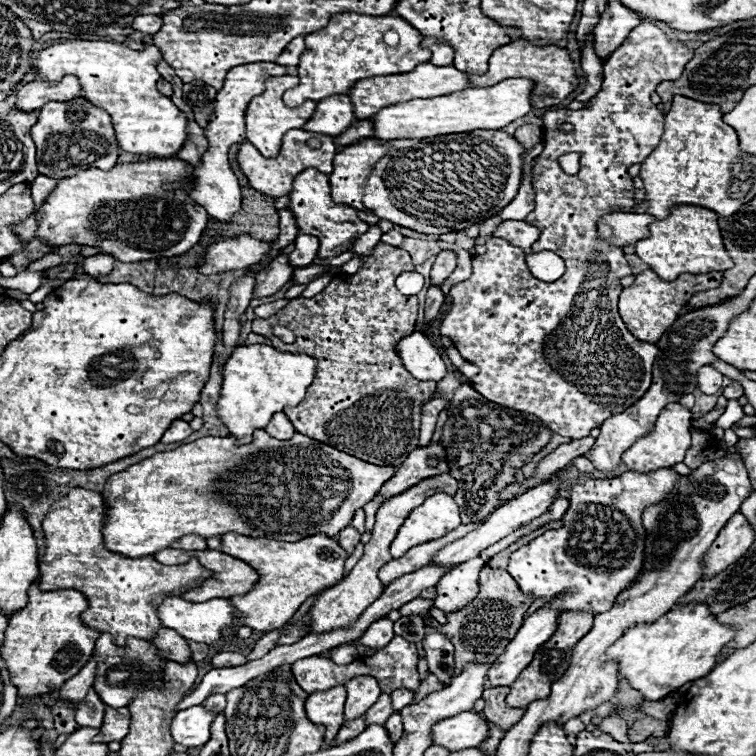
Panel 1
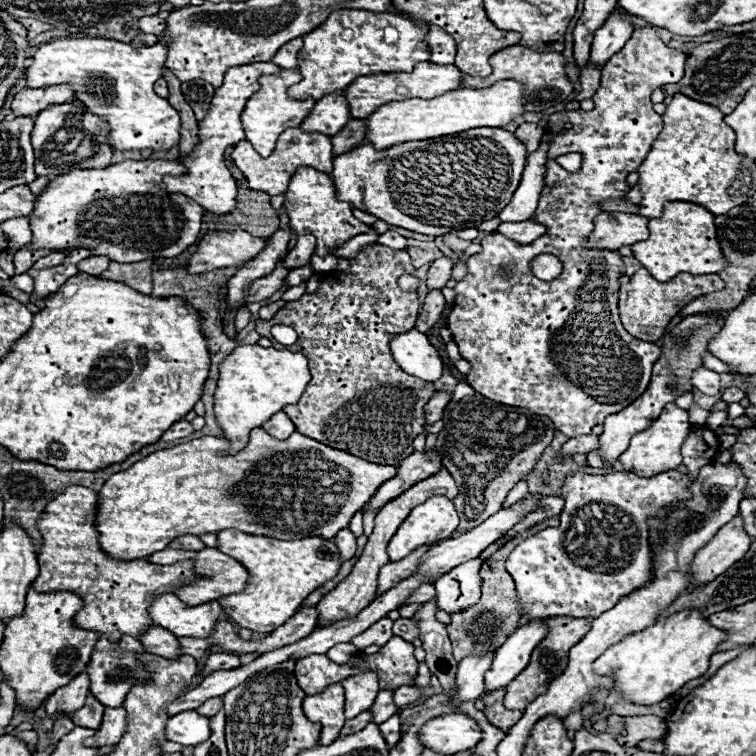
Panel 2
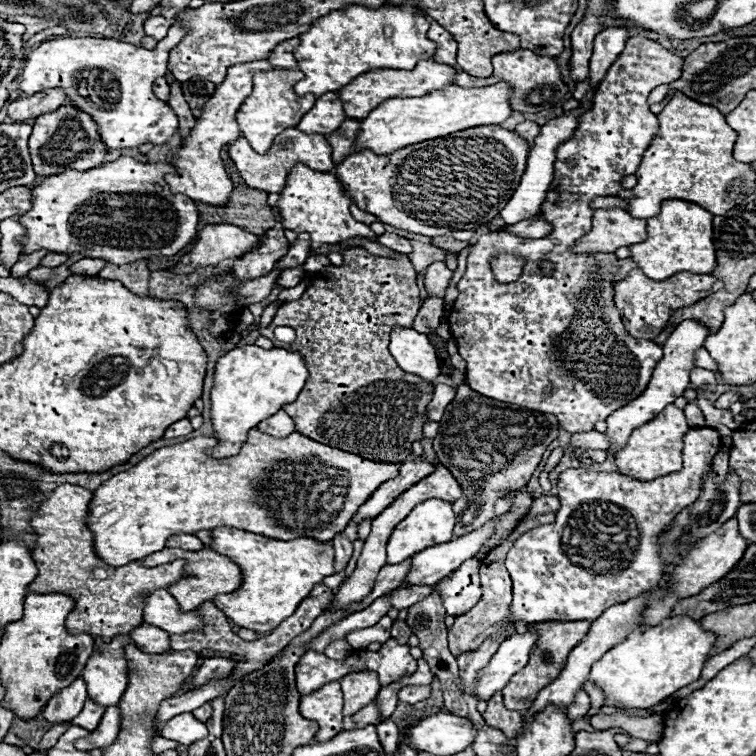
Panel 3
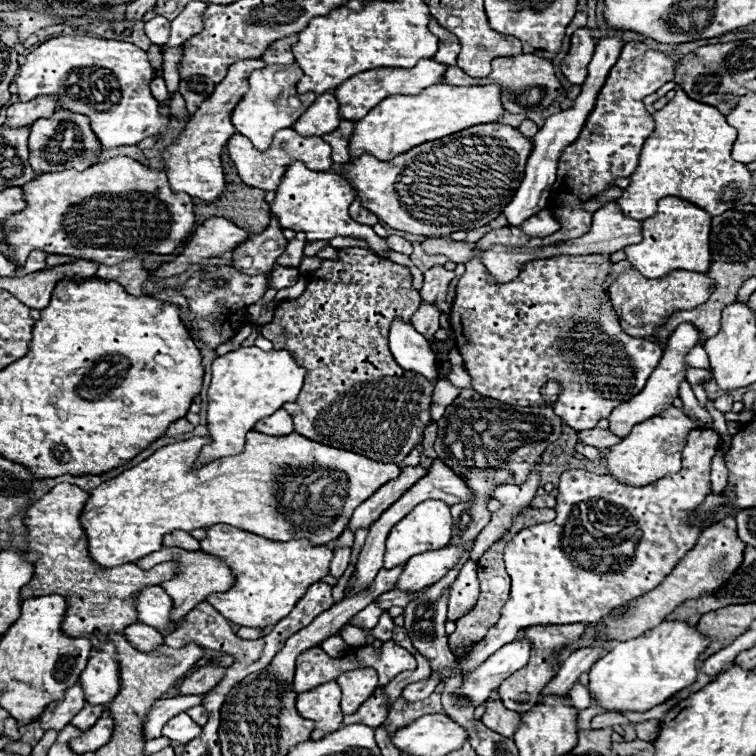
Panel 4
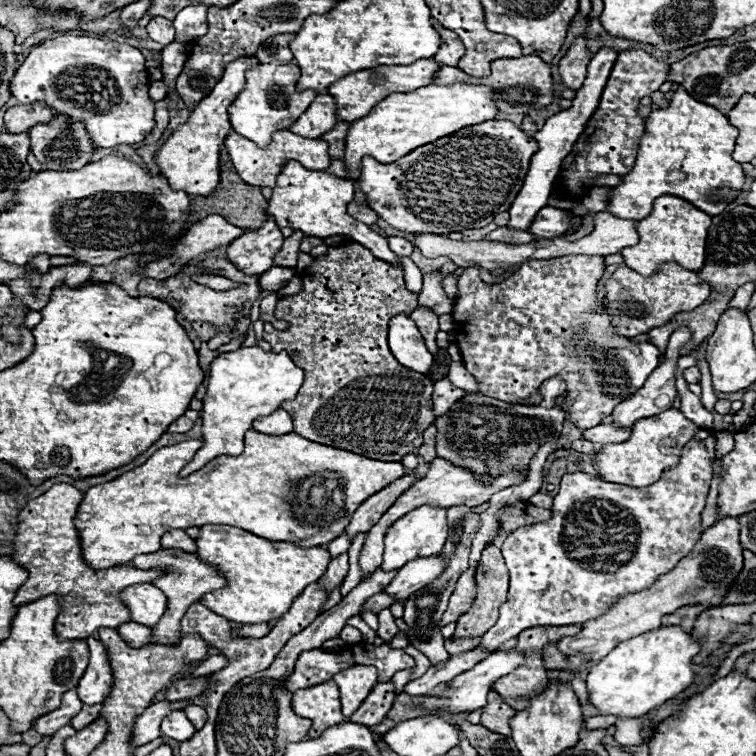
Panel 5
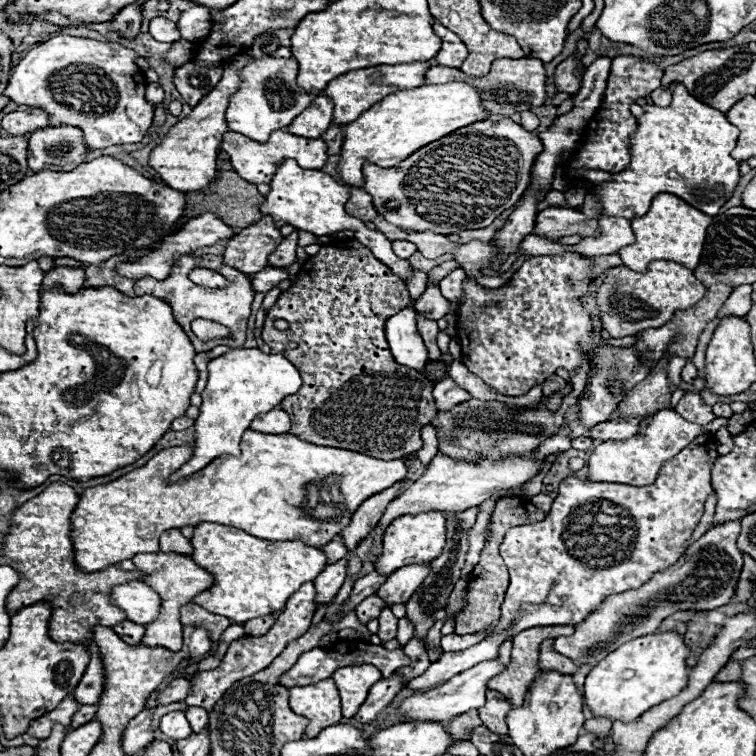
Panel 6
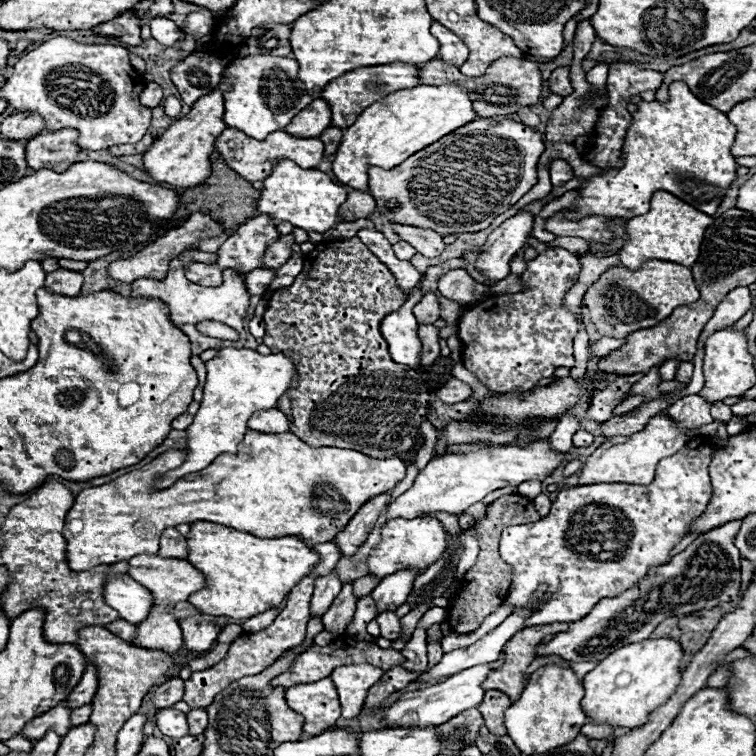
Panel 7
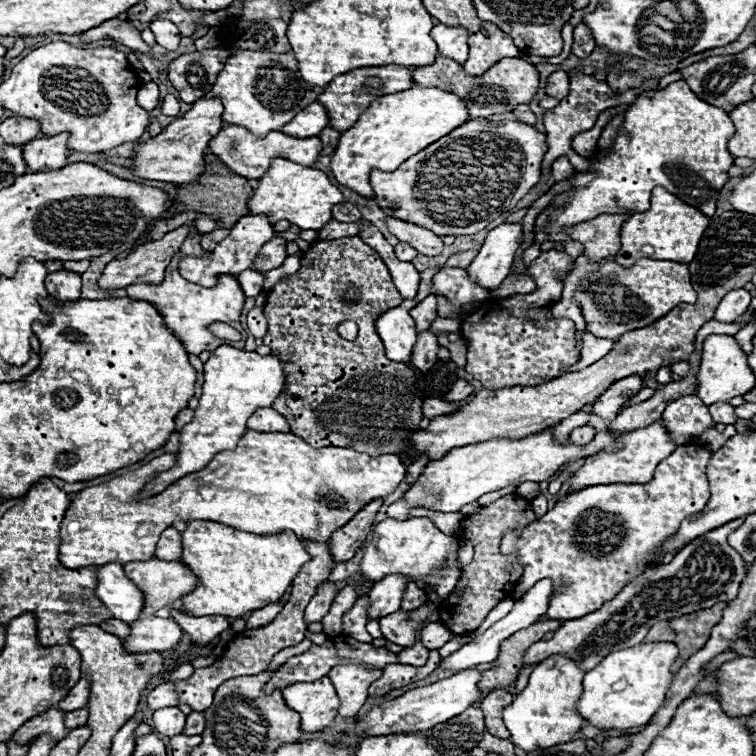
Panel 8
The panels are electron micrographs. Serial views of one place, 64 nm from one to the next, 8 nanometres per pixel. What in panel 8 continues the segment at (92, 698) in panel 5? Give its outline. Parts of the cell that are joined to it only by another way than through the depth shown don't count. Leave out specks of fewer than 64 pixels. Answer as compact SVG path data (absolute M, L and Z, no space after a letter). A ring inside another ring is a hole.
M82 676L80 682L76 684L76 688L72 688L68 692L68 696L58 704L58 708L64 710L64 712L72 712L72 710L84 708L88 704L88 696L90 696L90 678Z

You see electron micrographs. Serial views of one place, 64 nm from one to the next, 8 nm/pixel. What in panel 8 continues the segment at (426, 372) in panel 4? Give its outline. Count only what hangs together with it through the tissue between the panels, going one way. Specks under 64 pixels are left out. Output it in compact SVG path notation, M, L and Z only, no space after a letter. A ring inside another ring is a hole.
M404 300L400 306L384 312L376 320L376 332L386 346L386 356L394 362L412 362L412 350L416 346L418 332L410 316L410 310L416 304L416 300Z

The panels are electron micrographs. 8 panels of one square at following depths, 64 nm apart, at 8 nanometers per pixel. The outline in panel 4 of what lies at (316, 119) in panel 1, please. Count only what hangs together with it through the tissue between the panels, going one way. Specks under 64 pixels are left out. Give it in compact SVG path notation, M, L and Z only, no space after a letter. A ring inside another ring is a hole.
M326 92L316 98L312 108L308 108L292 128L302 136L322 136L334 132L340 120L340 104L332 92Z

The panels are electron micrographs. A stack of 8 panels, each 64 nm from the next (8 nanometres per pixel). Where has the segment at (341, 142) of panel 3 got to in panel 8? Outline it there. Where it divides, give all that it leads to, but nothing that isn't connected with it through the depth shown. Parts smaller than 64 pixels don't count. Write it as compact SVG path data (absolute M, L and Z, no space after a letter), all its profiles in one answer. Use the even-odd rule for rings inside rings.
M324 128L324 130L318 134L318 138L320 138L322 144L324 144L322 156L328 156L328 154L332 154L332 152L336 150L336 146L338 146L338 138L340 138L340 132L334 130L334 128Z

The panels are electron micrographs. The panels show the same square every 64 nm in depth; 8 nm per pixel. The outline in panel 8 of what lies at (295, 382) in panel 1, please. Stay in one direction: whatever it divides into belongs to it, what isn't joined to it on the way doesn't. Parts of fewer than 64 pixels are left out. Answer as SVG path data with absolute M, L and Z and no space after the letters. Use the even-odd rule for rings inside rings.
M226 344L216 348L210 360L204 364L204 386L198 400L200 404L194 410L194 420L186 424L184 430L180 430L182 436L176 466L158 474L144 486L138 496L142 498L158 494L174 484L178 478L204 468L218 452L234 450L240 436L244 436L246 432L246 420L252 416L254 410L272 406L272 402L284 390L284 380L284 362L278 356L260 356L256 352L238 350Z

